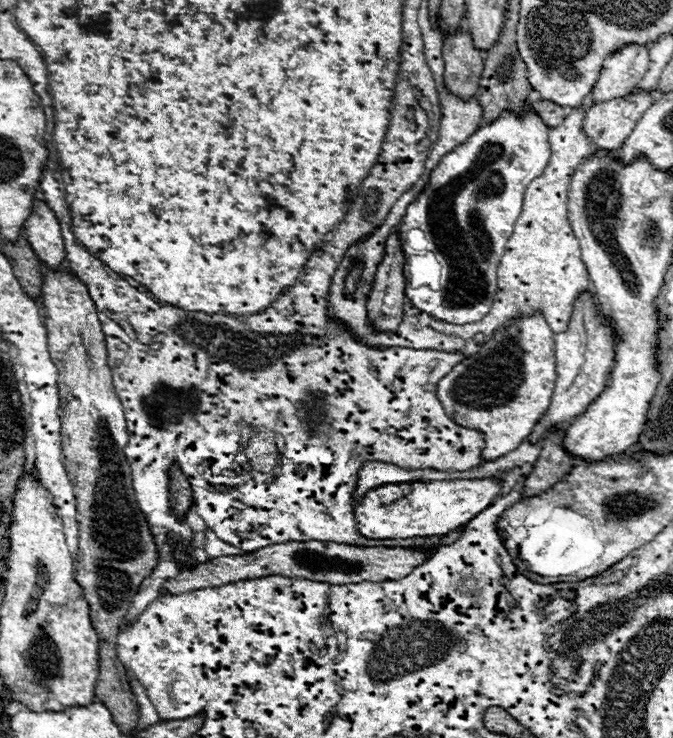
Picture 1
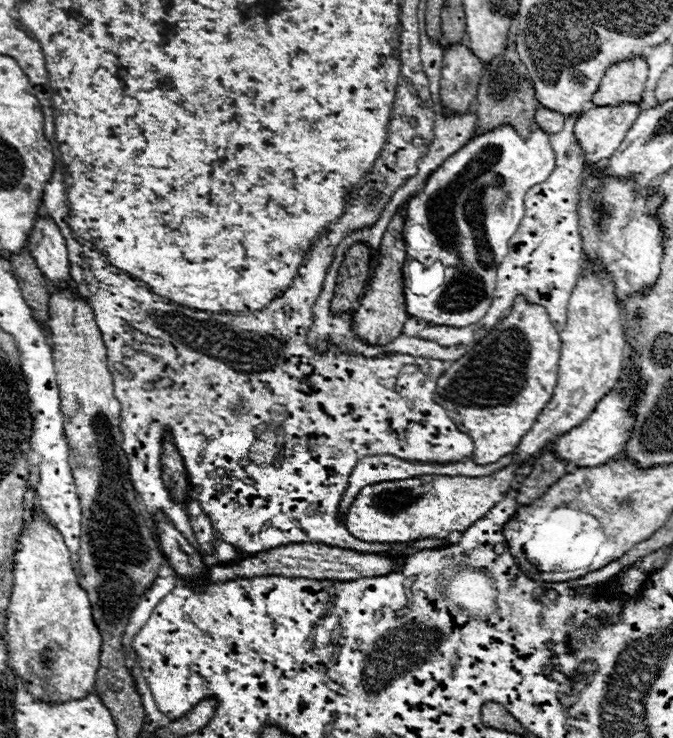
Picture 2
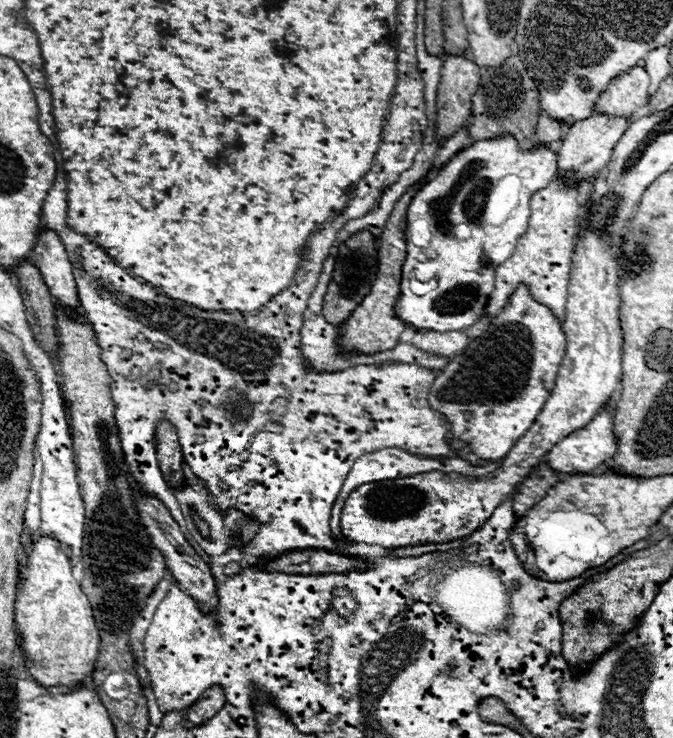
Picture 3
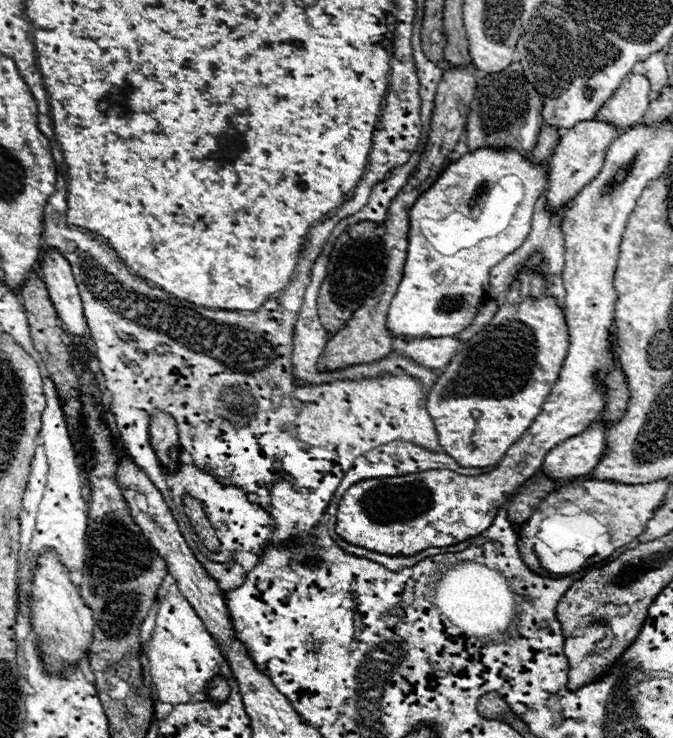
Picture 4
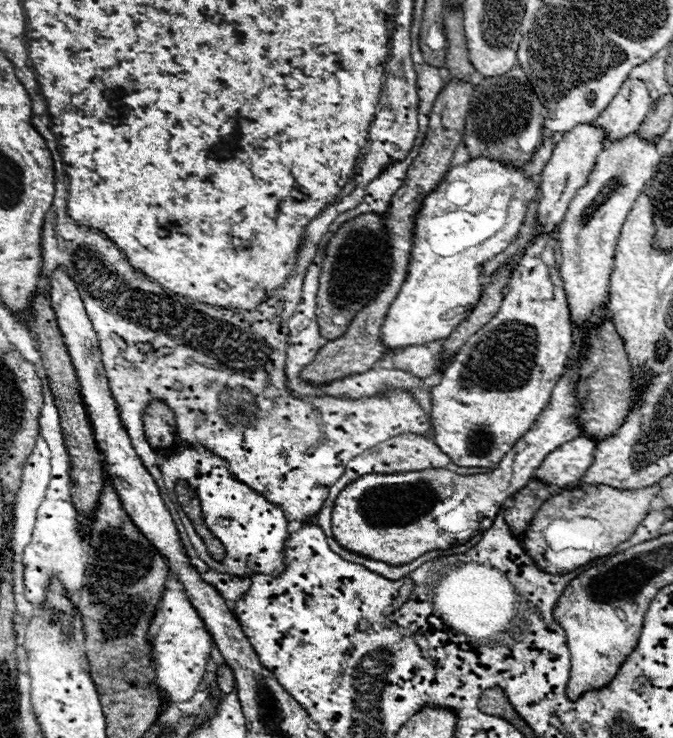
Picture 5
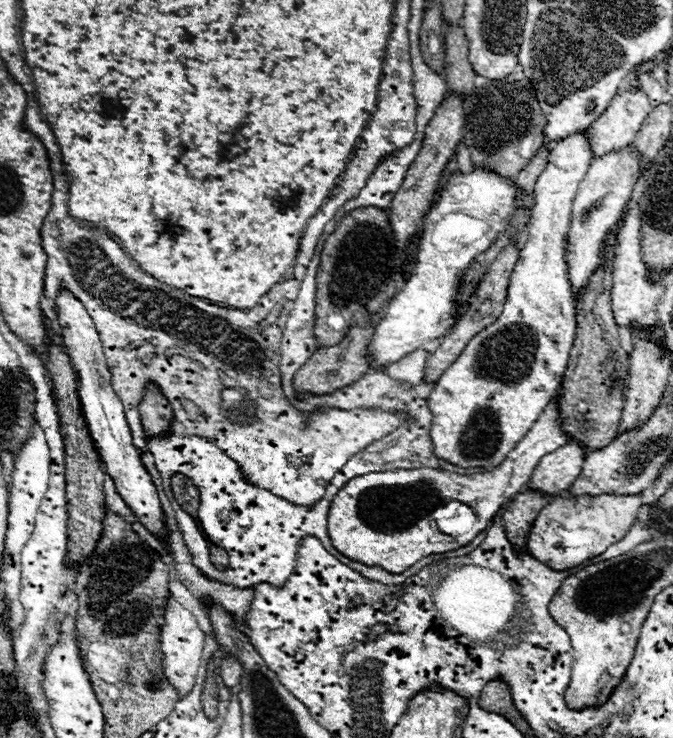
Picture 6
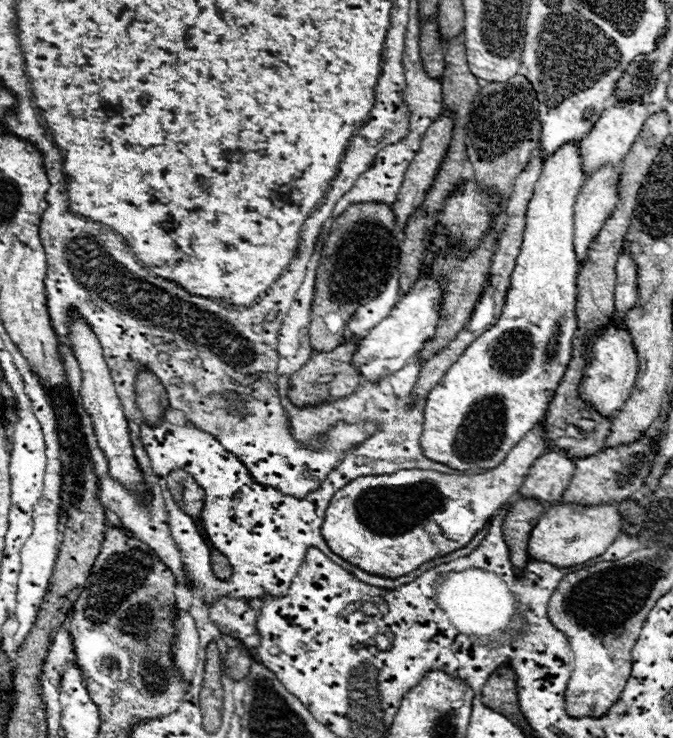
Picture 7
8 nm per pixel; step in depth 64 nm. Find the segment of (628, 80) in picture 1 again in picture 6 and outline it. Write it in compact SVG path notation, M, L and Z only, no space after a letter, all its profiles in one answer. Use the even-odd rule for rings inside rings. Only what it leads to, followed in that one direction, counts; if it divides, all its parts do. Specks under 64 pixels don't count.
M630 90L616 96L610 102L610 106L604 110L604 114L588 130L588 144L592 150L592 158L596 160L596 158L602 158L604 154L622 152L624 148L628 148L634 142L634 136L638 134L642 122L650 112L652 112L652 106L648 104L648 98L644 96L642 90Z

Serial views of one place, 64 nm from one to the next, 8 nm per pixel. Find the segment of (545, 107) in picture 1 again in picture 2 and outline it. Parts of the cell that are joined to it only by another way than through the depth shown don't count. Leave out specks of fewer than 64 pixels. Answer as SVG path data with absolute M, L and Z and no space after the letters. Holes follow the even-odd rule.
M538 106L536 110L536 124L546 132L546 134L558 134L564 126L564 118L562 114L554 114L542 106Z

